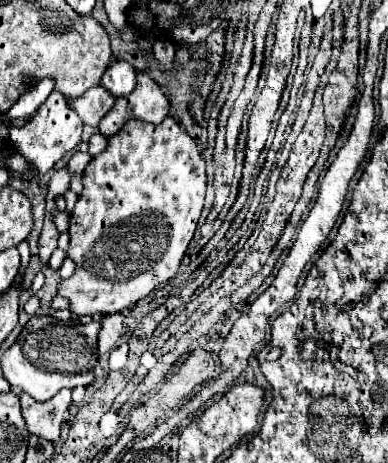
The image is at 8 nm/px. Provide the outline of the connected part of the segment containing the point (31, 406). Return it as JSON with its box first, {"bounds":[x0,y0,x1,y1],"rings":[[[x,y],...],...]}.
{"bounds":[20,390,72,442],"rings":[[[62,390],[46,402],[36,402],[32,396],[26,396],[22,392],[20,402],[22,402],[22,412],[24,412],[30,434],[56,442],[60,438],[60,426],[64,420],[64,412],[70,408],[70,402],[72,402],[70,396],[72,396],[70,390]]]}

